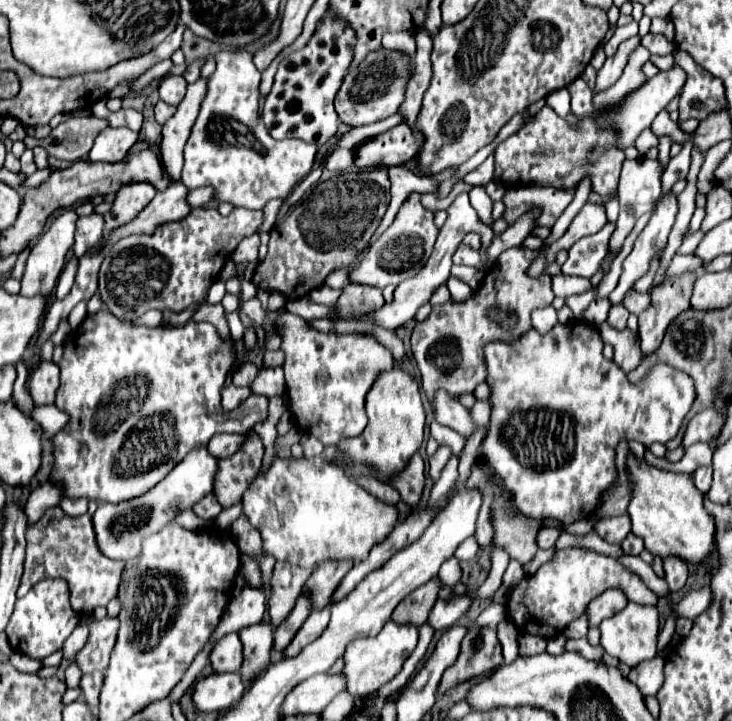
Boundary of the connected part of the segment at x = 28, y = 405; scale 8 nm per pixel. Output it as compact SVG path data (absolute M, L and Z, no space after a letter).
M20 361L20 363L16 365L16 369L18 369L18 379L16 379L16 385L14 385L14 401L16 401L16 405L20 405L20 411L32 415L34 403L32 403L32 397L30 397L30 393L28 393L28 389L26 389L28 371L26 371L24 361Z

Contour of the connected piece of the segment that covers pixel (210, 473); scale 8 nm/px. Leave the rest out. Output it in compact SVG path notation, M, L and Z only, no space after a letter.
M198 447L192 453L188 453L188 457L184 457L184 461L180 461L180 465L176 465L176 469L172 469L172 473L168 473L168 477L164 477L164 481L160 481L160 485L150 489L148 493L118 505L100 503L92 517L100 551L110 559L136 559L140 555L140 543L144 537L158 533L164 525L168 525L174 519L178 511L190 509L196 501L200 501L204 495L212 491L212 481L218 471L216 463L218 459L214 459L206 451L206 447Z

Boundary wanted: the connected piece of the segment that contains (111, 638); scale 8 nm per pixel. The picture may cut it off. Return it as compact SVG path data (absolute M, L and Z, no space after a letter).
M104 617L100 621L92 621L90 625L90 639L84 649L76 655L76 663L82 673L104 671L110 661L110 653L116 645L116 633L120 627L118 617Z

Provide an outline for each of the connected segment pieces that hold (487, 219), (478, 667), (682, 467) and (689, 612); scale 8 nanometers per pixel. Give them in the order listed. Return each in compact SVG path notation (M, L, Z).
M474 187L474 189L468 193L468 197L470 197L470 205L472 205L474 211L478 213L478 219L480 219L484 225L492 227L492 225L494 225L494 219L492 219L492 201L490 201L490 197L486 195L484 187Z
M470 627L462 639L460 655L452 667L444 671L444 677L438 685L438 695L444 695L452 687L470 681L472 677L494 671L502 665L502 649L492 627Z
M696 443L696 445L690 445L684 453L684 457L680 461L669 462L665 458L655 457L649 449L645 451L645 460L649 465L666 471L675 471L688 473L692 475L698 467L702 465L712 465L712 447L708 443Z
M702 587L698 591L690 591L678 603L670 603L670 615L676 615L676 617L684 617L684 619L692 619L694 621L710 605L712 605L712 589L710 587Z

